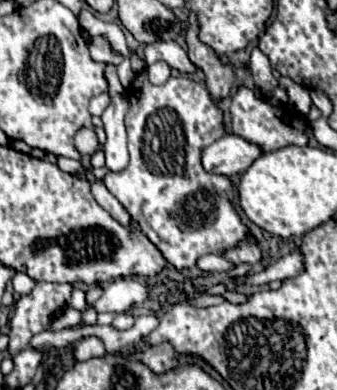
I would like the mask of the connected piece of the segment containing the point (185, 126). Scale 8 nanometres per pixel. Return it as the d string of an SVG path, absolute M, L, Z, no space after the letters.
M141 72L125 90L129 100L127 112L127 136L129 136L129 166L119 174L105 176L107 190L127 208L137 220L140 230L161 250L165 260L177 270L195 266L195 260L203 254L221 254L225 248L235 246L239 240L251 234L241 224L237 212L231 206L231 180L227 176L207 174L201 166L201 150L223 136L223 114L219 106L209 98L207 88L189 76L173 76L165 84L155 86L147 74Z

